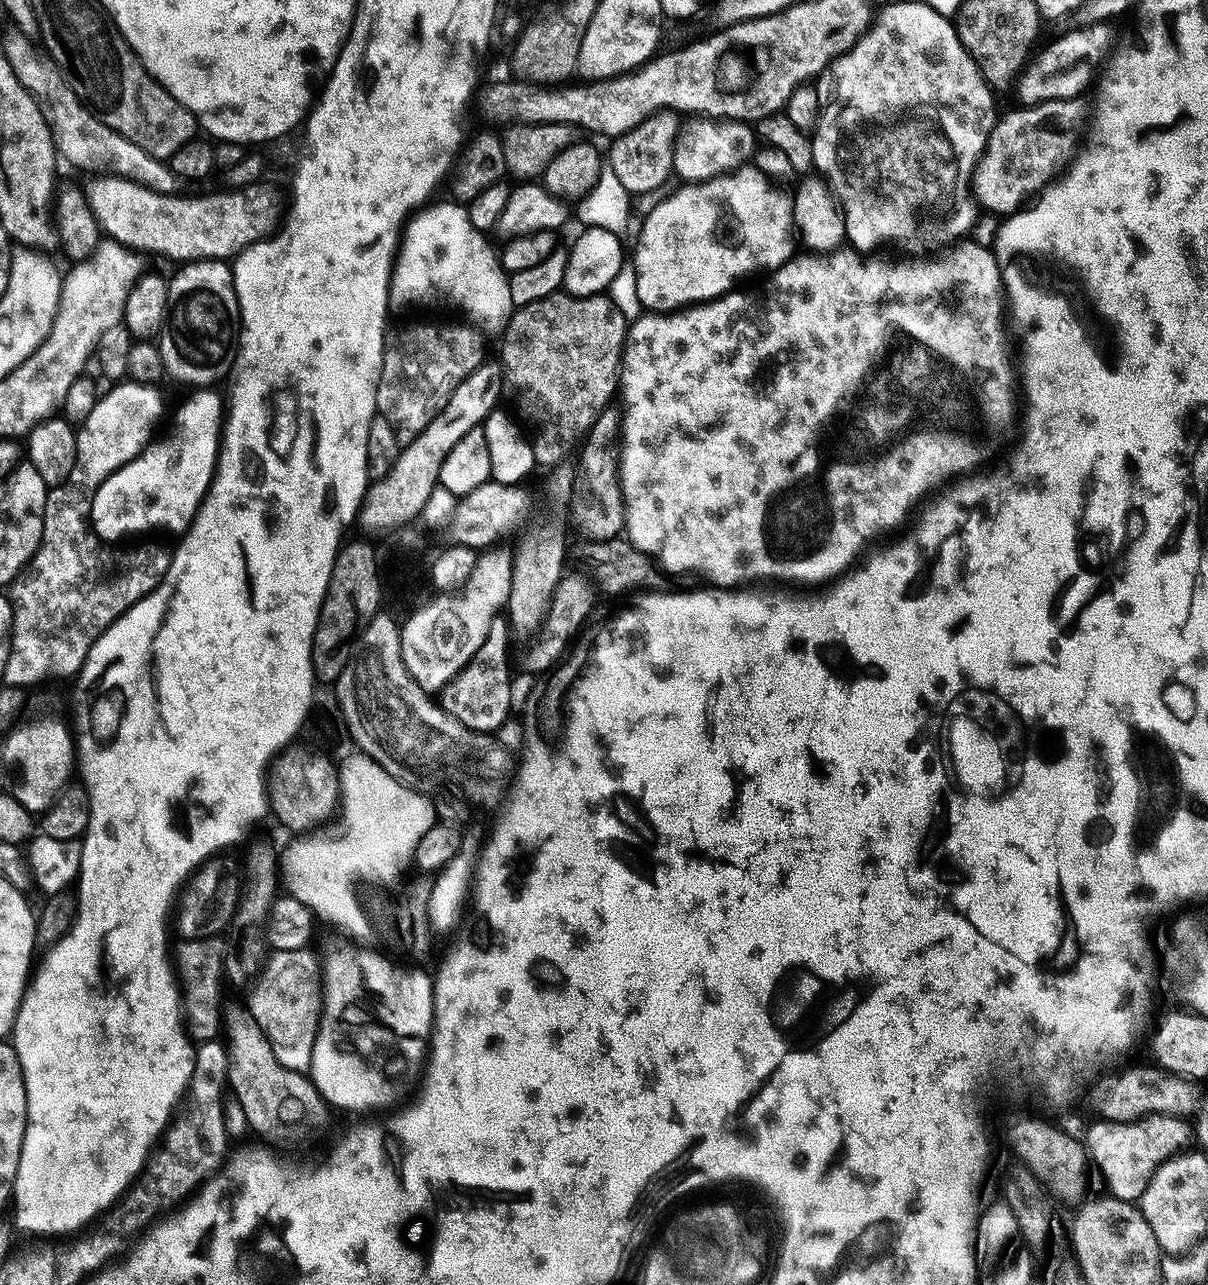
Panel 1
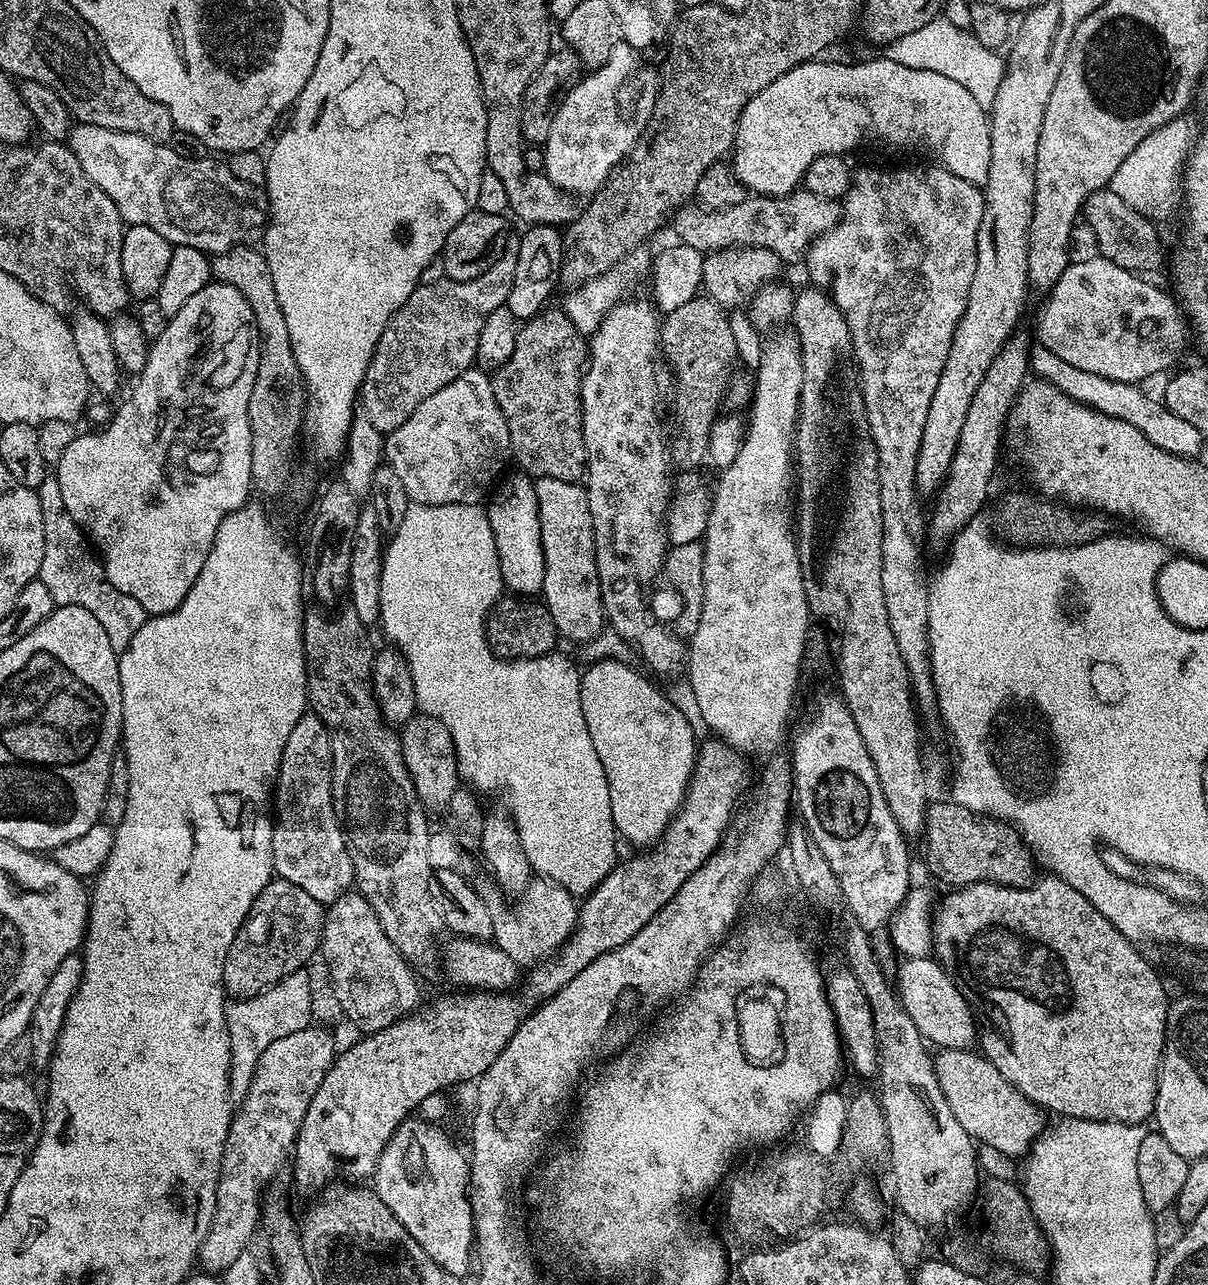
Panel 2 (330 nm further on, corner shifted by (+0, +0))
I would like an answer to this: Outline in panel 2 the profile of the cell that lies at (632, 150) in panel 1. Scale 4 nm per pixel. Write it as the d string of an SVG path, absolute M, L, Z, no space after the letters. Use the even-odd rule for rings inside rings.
M803 190L789 192L787 196L752 194L747 198L720 211L707 211L700 206L682 209L676 216L676 232L680 235L677 237L703 254L715 252L717 248L751 246L778 254L782 262L803 261L812 241L829 232L842 215L837 201L823 200Z

